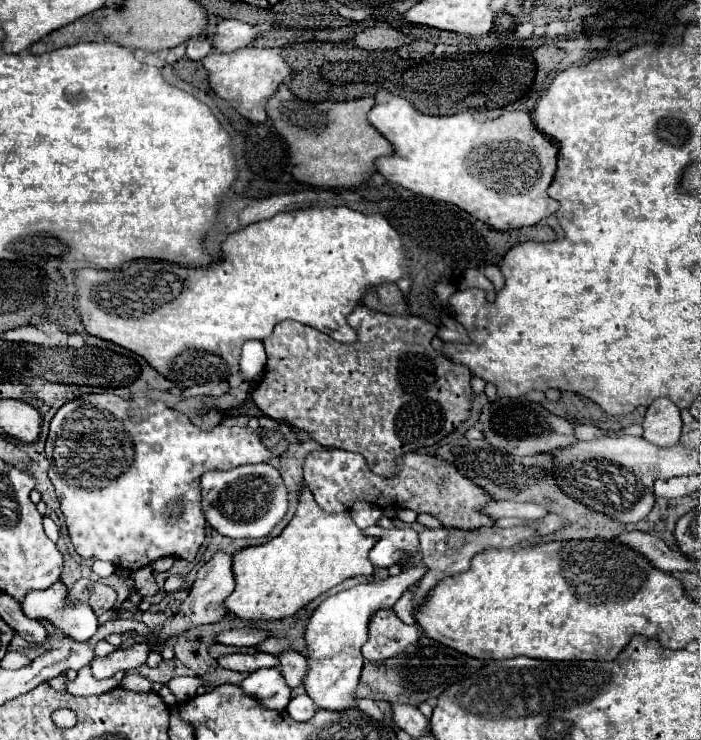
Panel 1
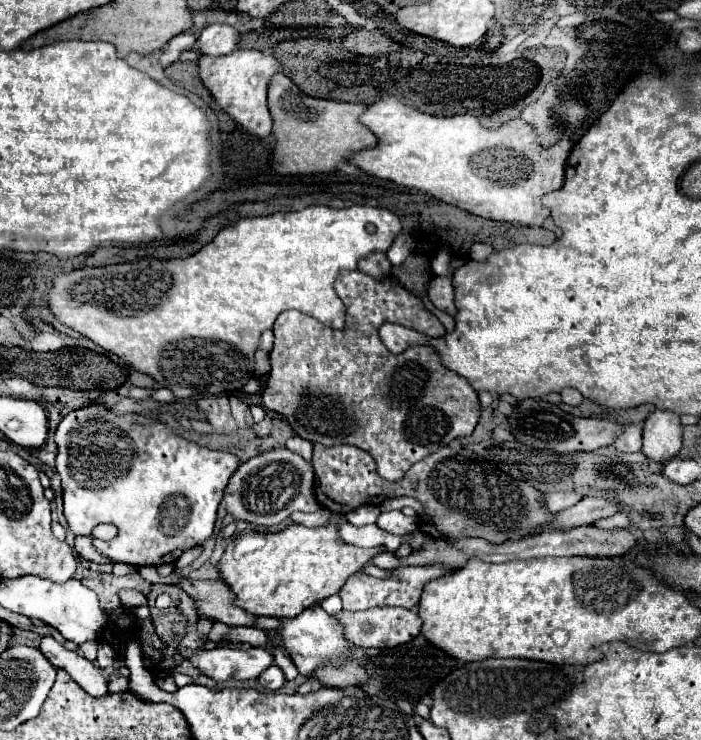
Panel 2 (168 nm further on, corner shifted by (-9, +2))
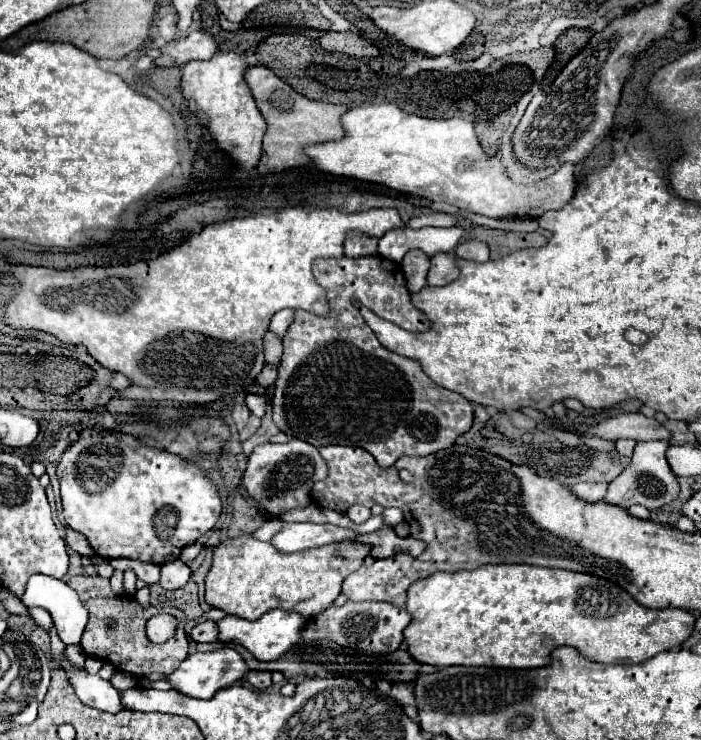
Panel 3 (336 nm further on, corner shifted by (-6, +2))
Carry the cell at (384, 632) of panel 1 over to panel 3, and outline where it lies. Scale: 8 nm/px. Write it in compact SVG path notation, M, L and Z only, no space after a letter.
M345 602L343 606L329 606L323 614L309 618L303 628L303 642L331 640L353 650L389 654L395 652L403 642L403 630L409 622L409 612L389 602Z

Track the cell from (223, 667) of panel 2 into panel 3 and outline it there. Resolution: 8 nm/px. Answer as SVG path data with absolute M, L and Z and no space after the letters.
M219 648L213 652L195 652L187 656L181 666L167 676L167 682L173 690L191 696L191 698L211 698L219 688L233 686L247 672L247 664L233 648Z

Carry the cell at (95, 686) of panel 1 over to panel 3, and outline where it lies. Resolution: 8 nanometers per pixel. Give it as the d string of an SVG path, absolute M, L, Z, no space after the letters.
M29 608L29 614L37 620L37 624L39 624L41 628L45 628L45 630L51 628L51 616L49 616L49 612L45 612L43 608Z

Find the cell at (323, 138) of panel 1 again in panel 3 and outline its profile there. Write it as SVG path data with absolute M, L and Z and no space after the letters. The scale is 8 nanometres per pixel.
M249 66L245 70L245 82L249 84L255 104L267 122L267 132L263 138L263 152L261 152L261 160L257 166L259 174L283 172L289 168L305 166L309 164L309 158L305 156L303 146L313 144L313 142L327 142L327 140L343 138L341 116L347 110L347 106L313 102L297 94L289 84L285 84L265 66Z

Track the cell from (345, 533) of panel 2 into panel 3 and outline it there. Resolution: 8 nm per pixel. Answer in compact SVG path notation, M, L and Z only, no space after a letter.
M285 524L271 538L271 544L279 552L289 554L289 552L327 546L335 542L349 542L353 538L355 538L355 532L333 524Z

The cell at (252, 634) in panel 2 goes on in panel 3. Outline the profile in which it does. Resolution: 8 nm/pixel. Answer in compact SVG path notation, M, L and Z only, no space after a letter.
M215 622L197 624L197 626L187 634L187 638L193 640L193 642L217 642L217 628L215 628Z

